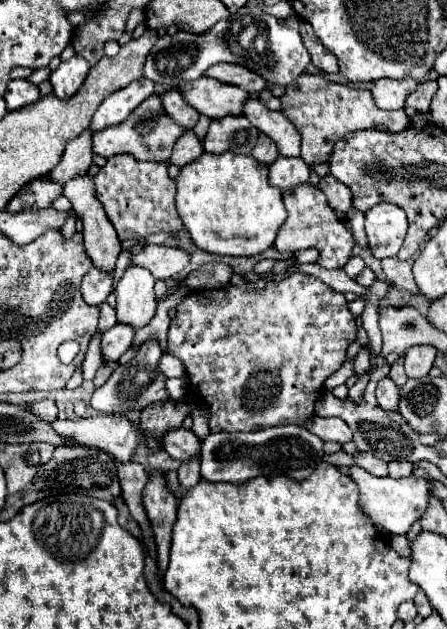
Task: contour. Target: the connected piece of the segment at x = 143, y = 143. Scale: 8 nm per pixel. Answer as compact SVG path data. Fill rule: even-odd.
M154 93L150 99L146 99L146 103L140 103L126 121L106 127L102 131L94 133L92 139L92 149L94 153L102 155L102 157L114 157L114 155L134 155L140 161L158 161L158 163L166 163L170 159L170 153L174 149L174 143L178 141L178 137L184 133L182 127L178 127L176 123L170 123L170 119L166 119L164 111L160 113L162 103L158 99L158 95Z

